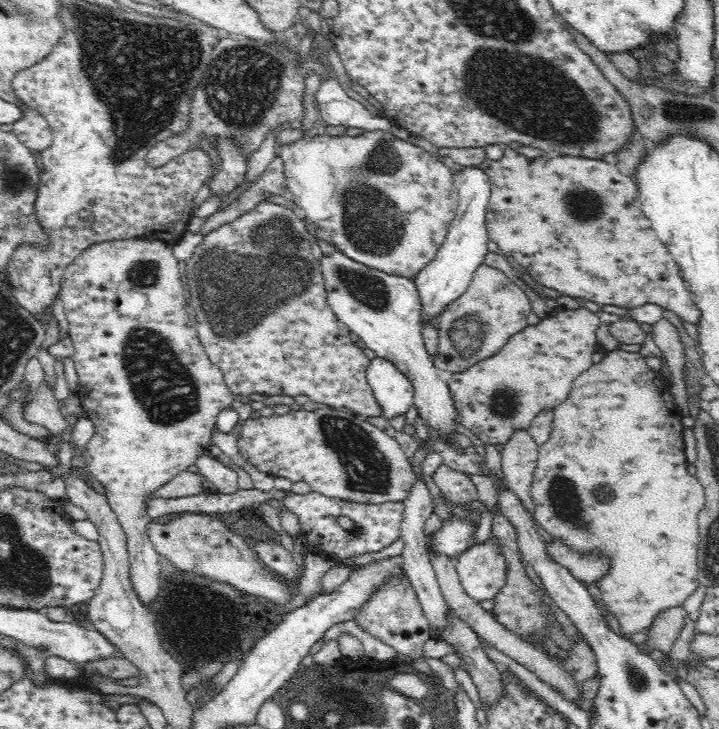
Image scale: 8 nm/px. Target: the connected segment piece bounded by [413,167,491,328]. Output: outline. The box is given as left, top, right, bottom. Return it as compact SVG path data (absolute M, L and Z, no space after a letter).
M463 167L454 174L454 188L458 190L456 210L453 221L448 226L446 240L438 248L433 259L426 263L413 278L420 300L422 319L430 321L436 328L438 318L447 307L448 302L455 301L465 293L473 281L474 271L478 265L485 264L484 256L488 250L488 234L485 223L485 211L489 201L490 181L487 174L478 167Z

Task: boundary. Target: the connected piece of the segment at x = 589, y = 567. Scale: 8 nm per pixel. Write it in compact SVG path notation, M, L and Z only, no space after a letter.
M556 540L546 545L550 559L566 567L580 582L585 581L596 586L609 569L609 560L601 554L595 552L580 554L565 548L564 544L559 544Z

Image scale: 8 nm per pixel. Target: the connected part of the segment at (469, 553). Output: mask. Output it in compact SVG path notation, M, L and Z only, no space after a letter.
M496 537L485 542L472 542L468 548L454 557L454 563L463 590L470 598L481 604L485 600L492 601L505 585L506 574L504 574L504 570L507 569L507 564L500 541Z

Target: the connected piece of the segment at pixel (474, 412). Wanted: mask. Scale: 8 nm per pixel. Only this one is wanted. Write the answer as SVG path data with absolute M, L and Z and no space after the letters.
M585 308L568 309L564 324L556 316L548 316L538 326L514 334L494 356L454 374L447 386L470 436L482 444L504 444L514 431L524 430L539 412L553 406L568 391L572 379L598 357L595 329L599 324L598 315Z

